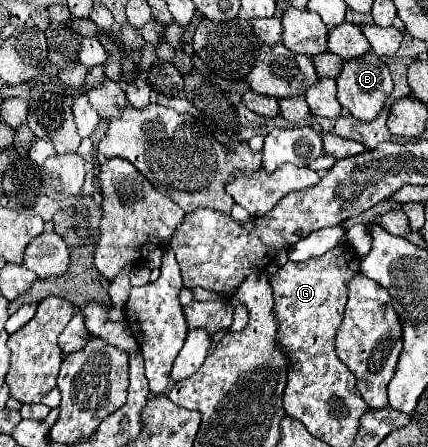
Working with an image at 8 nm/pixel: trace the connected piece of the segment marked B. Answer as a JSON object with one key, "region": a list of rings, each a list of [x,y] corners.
{"region":[[[375,52],[343,62],[343,70],[337,76],[337,100],[355,118],[363,122],[371,122],[383,110],[391,92],[393,92],[393,82],[389,76],[389,68]]]}

